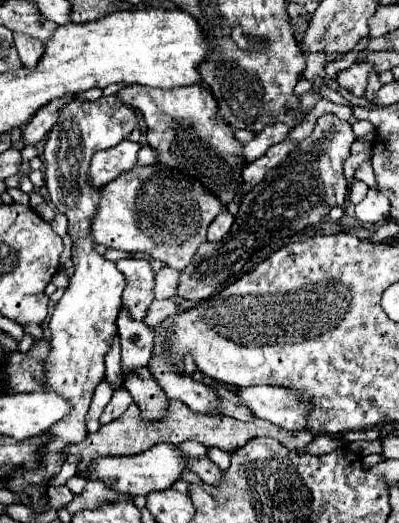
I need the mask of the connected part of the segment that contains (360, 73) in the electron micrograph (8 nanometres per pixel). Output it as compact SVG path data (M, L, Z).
M354 63L352 67L338 71L336 73L336 81L342 89L350 91L356 97L364 97L366 93L366 83L368 83L368 75L374 71L374 67L370 63Z

